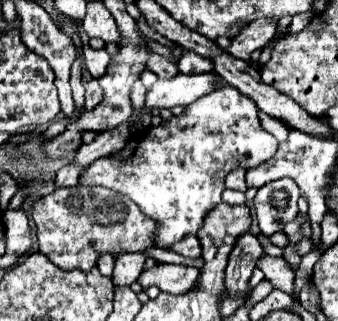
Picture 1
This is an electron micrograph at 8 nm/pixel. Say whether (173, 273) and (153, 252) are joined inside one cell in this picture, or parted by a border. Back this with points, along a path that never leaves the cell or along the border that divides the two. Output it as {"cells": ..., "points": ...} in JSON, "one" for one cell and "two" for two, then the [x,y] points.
{"cells":"two","points":[[159,263],[183,264],[186,266],[195,266],[199,269]]}

